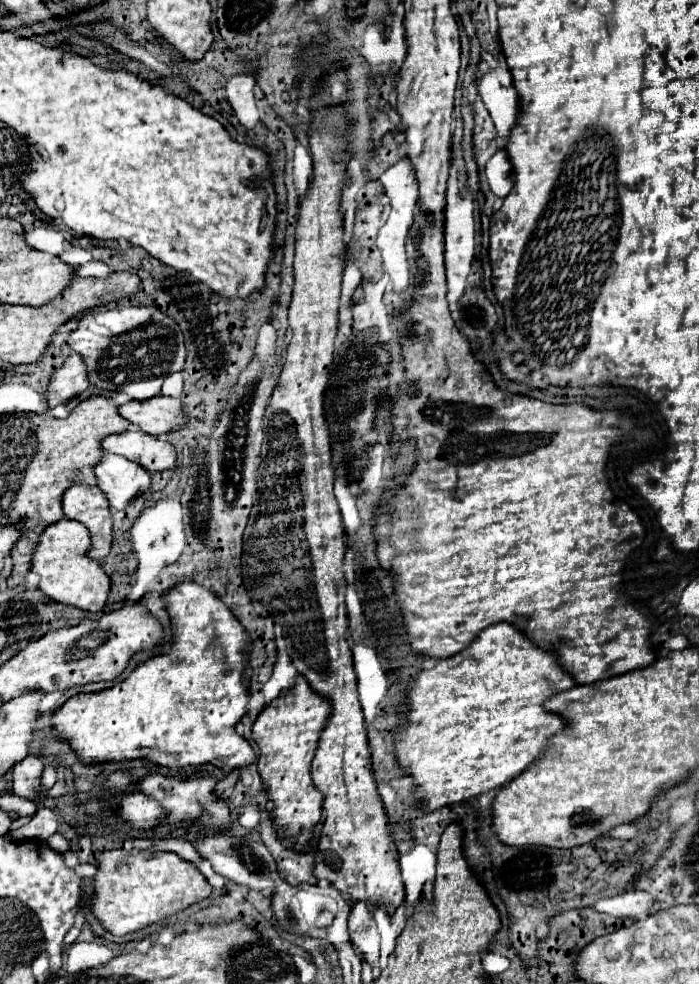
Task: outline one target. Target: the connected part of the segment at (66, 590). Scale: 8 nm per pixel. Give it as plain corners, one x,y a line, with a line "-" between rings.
60,519
48,525
40,535
30,561
30,571
40,577
38,589
52,601
96,613
106,605
110,579
102,567
86,555
86,549
90,549
90,533
84,529
84,525
78,521

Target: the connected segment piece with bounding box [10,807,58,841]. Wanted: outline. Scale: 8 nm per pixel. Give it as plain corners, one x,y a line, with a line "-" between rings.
44,807
44,809
38,809
36,815
32,817
30,823
22,825
22,827
12,827
10,829
10,837
12,839
38,839
38,841
46,841
52,833
56,833
56,827
58,827
58,815

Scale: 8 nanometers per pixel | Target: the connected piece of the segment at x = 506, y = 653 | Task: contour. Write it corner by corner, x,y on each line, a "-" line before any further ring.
508,623
490,625
454,657
420,671
408,691
406,727
398,731
394,739
398,767
412,777
418,803
424,805
426,811
436,811
498,789
520,775
546,751
546,741
564,731
564,719
546,713
544,703
570,687
574,687
574,681
570,681
570,675
566,677
566,673
562,673
554,653
534,647
524,633

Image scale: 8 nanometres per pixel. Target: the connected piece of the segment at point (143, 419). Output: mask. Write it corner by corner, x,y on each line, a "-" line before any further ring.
156,395
144,401
128,401
118,407
118,413
148,435
164,435
186,423
180,399

